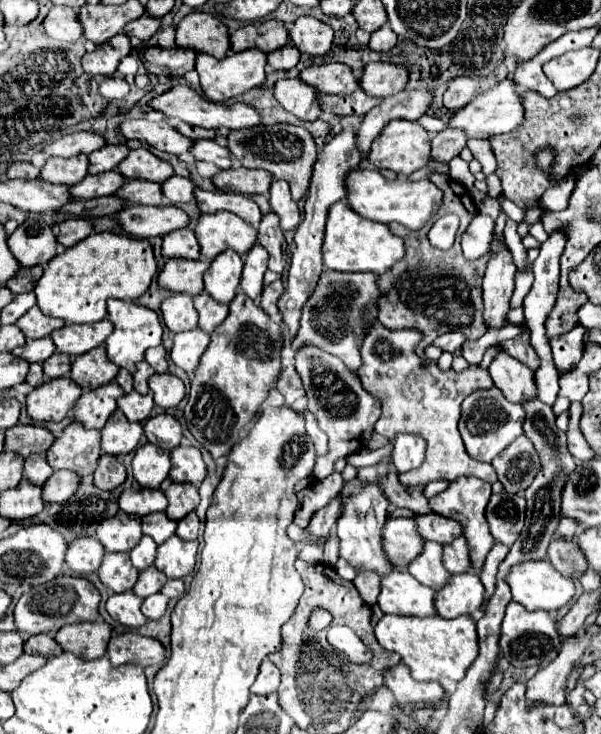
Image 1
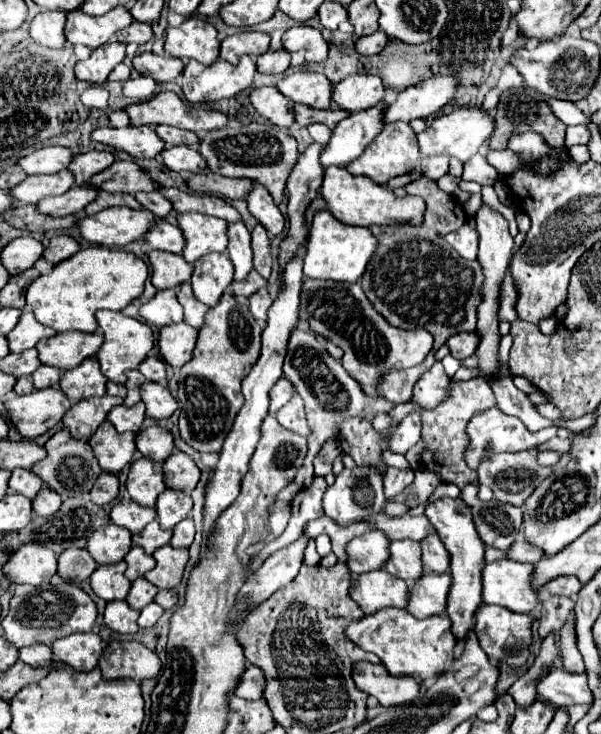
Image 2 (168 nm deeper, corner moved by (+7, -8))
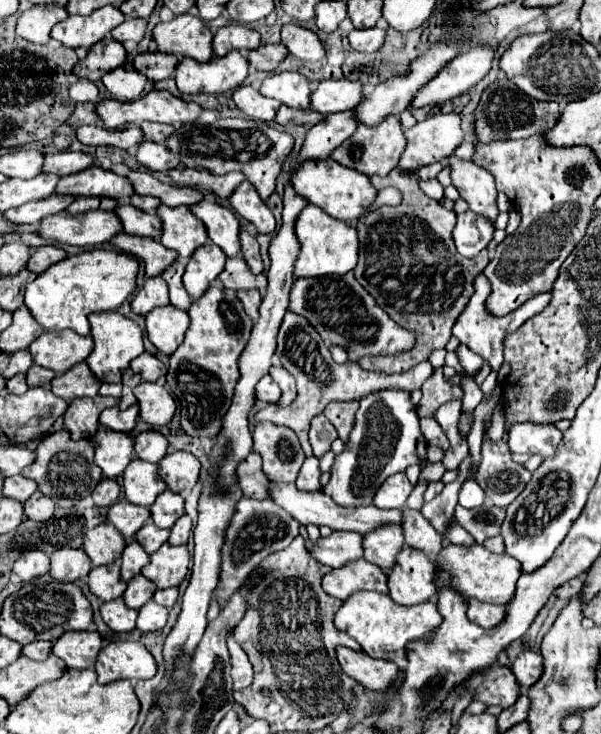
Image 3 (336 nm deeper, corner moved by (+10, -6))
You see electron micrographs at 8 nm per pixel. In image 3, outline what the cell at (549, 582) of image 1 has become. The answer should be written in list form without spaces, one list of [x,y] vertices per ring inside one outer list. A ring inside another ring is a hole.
[[[472,543],[470,547],[466,547],[466,545],[446,545],[436,555],[434,565],[436,565],[436,587],[438,589],[450,587],[450,589],[462,593],[464,597],[474,597],[478,601],[496,603],[496,605],[506,605],[512,599],[514,589],[516,589],[516,581],[520,577],[520,563],[516,559],[512,559],[512,557],[508,557],[504,553],[496,555],[496,553],[488,551],[484,545],[478,545],[478,543]]]

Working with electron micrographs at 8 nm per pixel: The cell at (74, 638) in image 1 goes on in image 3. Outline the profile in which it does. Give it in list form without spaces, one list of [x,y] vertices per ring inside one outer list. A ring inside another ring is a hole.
[[[68,631],[52,647],[70,669],[92,669],[102,647],[102,637],[96,631]]]

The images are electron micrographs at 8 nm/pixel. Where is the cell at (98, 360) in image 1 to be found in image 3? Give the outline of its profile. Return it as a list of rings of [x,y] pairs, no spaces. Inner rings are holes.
[[[88,363],[74,365],[68,369],[68,373],[56,375],[50,383],[50,389],[54,395],[62,399],[78,399],[78,397],[96,397],[100,389],[100,381],[90,373]]]

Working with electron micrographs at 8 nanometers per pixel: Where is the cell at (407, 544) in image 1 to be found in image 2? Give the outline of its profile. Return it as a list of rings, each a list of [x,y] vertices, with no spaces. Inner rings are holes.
[[[379,529],[365,533],[361,537],[355,537],[347,545],[347,555],[349,555],[347,567],[355,575],[383,569],[383,563],[387,563],[389,545],[391,545],[391,539],[387,539],[387,535],[383,535],[383,531]]]

